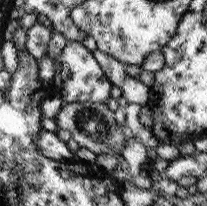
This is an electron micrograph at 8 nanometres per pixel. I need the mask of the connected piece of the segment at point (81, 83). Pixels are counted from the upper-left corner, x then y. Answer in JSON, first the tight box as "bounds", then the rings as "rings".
{"bounds":[57,41,111,104],"rings":[[[68,41],[57,58],[62,82],[58,96],[62,104],[108,101],[111,83],[104,77],[91,51],[78,42]]]}

